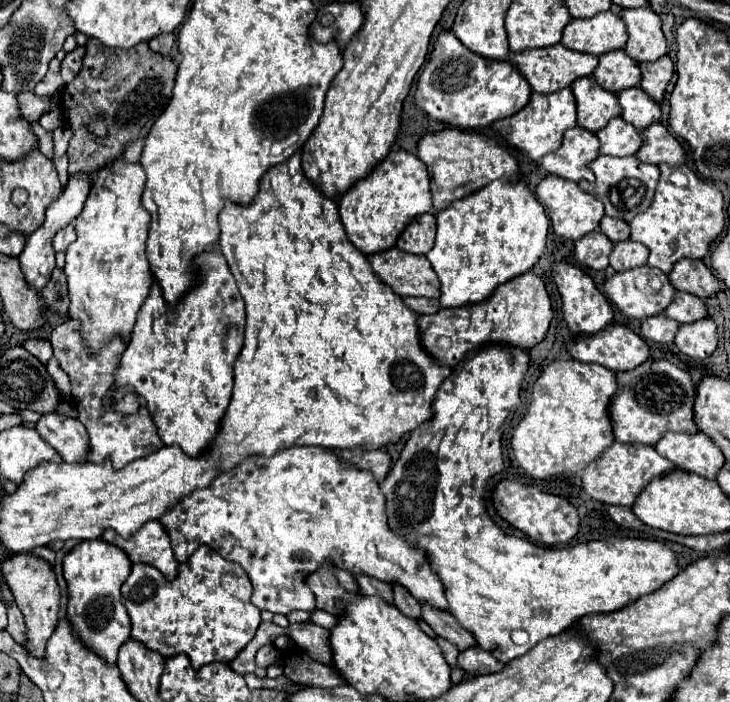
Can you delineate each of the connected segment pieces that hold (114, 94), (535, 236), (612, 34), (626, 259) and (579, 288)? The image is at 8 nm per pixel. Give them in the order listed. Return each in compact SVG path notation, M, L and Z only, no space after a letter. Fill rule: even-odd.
M89 39L85 49L87 49L87 53L85 53L83 67L81 67L79 75L69 85L65 85L61 89L61 109L63 109L63 115L65 115L67 123L75 131L73 139L69 143L69 149L67 149L69 171L71 173L85 171L89 175L95 175L103 165L107 165L109 161L115 161L117 157L121 157L123 149L129 141L139 139L139 137L147 137L147 133L153 127L157 115L165 109L165 105L171 99L177 65L171 57L151 51L149 45L135 45L133 49L109 49L107 45L101 45L101 41ZM89 119L105 121L107 127L109 127L109 135L101 139L101 137L95 137L95 135L87 133L85 123Z
M519 177L517 181L491 181L485 189L471 193L469 197L453 201L447 209L437 213L437 239L427 259L433 261L433 269L441 281L441 307L461 307L485 301L497 285L529 271L541 257L547 241L549 219L543 205L537 201L527 181Z
M613 9L597 13L591 19L571 19L563 31L561 43L573 51L599 57L603 53L625 47L625 23Z
M631 239L629 241L621 241L621 243L615 243L613 251L611 251L611 257L609 257L609 265L615 269L615 271L627 271L627 269L635 269L635 267L641 267L647 263L647 247L641 245L641 243L633 243Z
M557 263L553 267L553 275L555 275L559 295L563 299L563 317L573 335L597 333L613 323L613 309L611 309L609 301L597 291L597 287L589 275L585 275L579 267L569 265L569 263Z

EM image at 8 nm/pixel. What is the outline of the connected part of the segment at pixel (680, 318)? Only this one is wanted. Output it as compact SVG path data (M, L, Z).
M677 291L673 303L665 309L665 315L675 319L677 323L695 323L699 319L707 317L707 305L703 303L703 299Z

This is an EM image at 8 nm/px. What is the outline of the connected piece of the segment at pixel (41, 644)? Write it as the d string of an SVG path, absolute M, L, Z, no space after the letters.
M33 551L7 557L1 563L1 573L3 573L5 583L9 585L13 597L15 597L17 607L21 609L21 613L25 617L25 625L27 625L25 649L31 657L43 659L45 657L45 645L57 627L57 613L59 613L59 589L57 589L55 573L53 573L51 565L43 557L35 555Z

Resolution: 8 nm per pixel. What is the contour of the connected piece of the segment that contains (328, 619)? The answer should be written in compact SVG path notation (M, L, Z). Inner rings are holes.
M317 609L313 611L311 621L313 621L315 625L327 629L327 631L331 631L331 629L337 625L337 617L335 617L335 615L331 615L331 613L323 613L323 611L317 611Z

